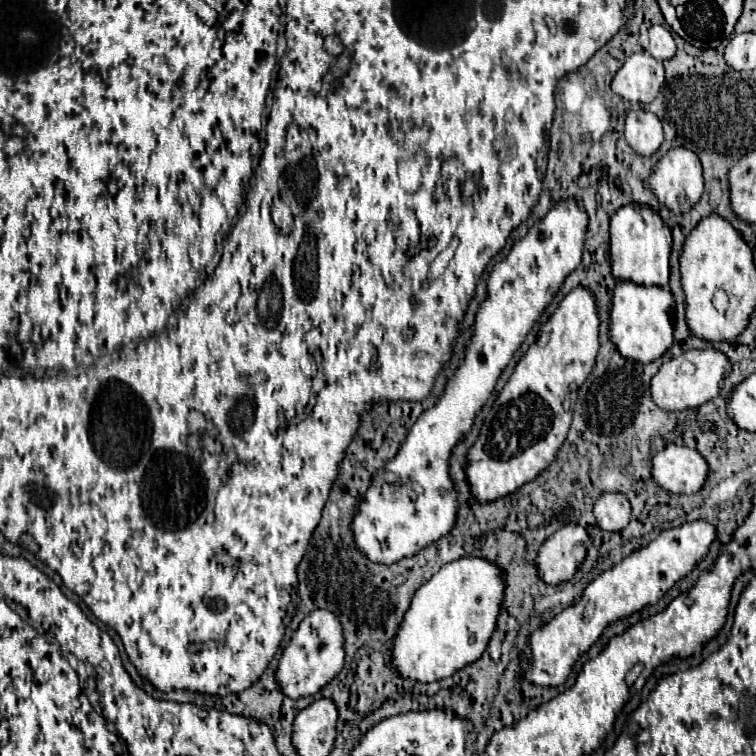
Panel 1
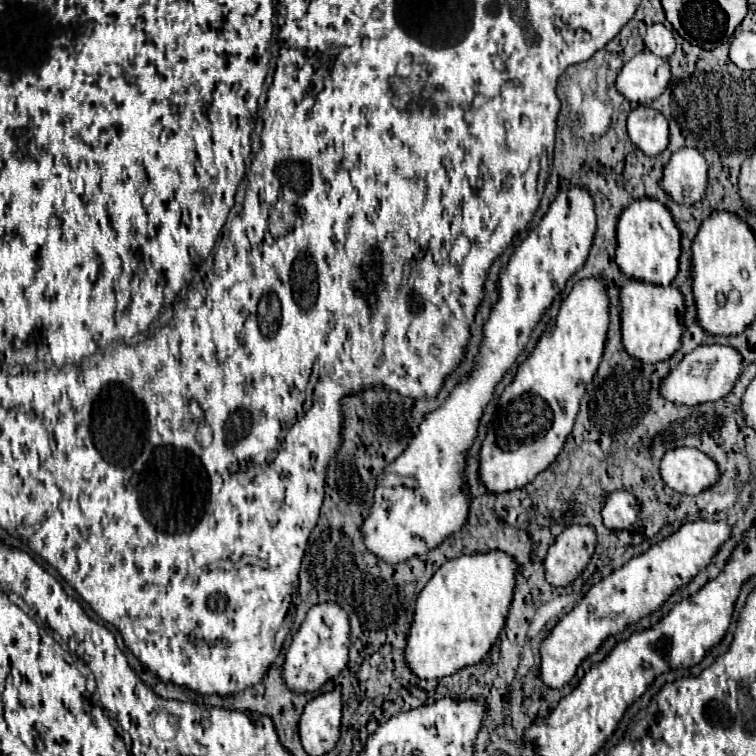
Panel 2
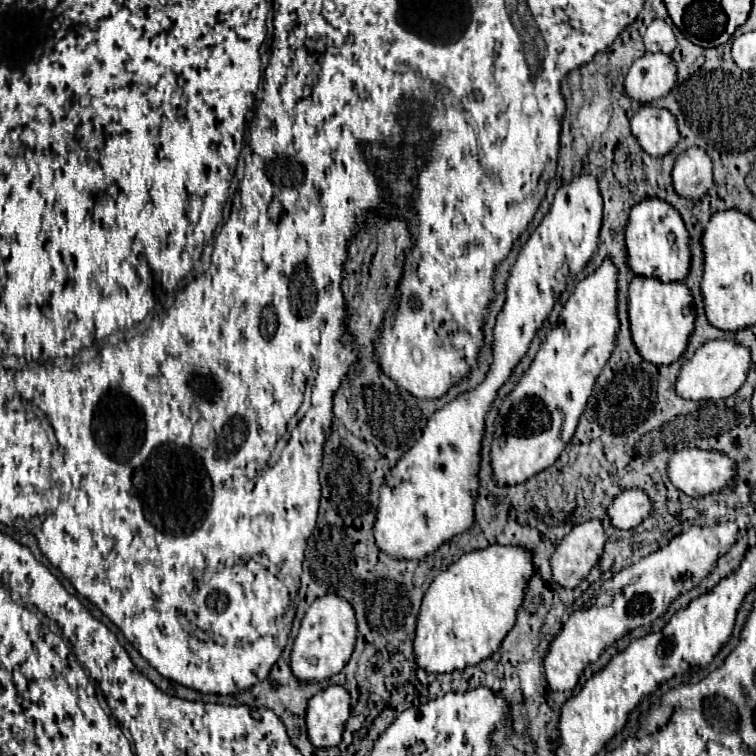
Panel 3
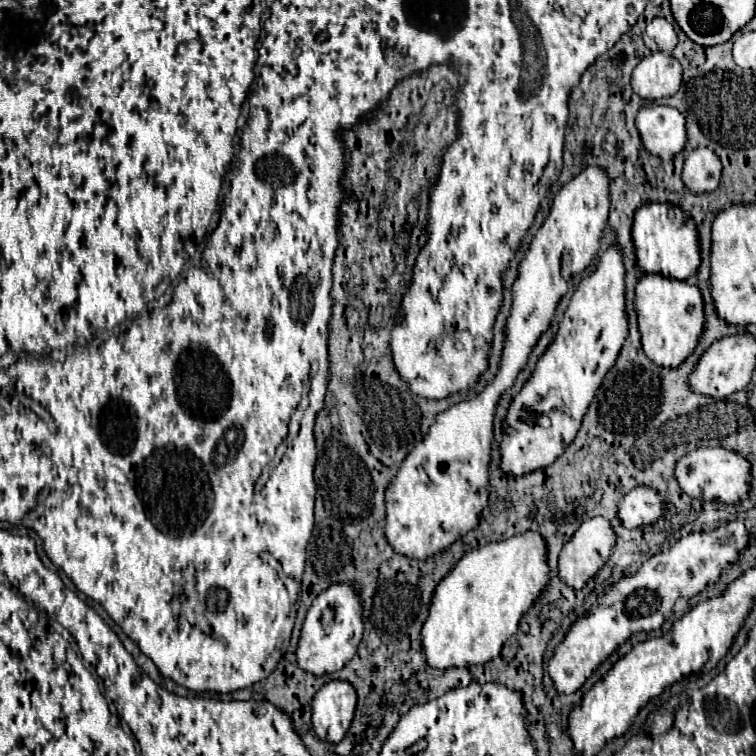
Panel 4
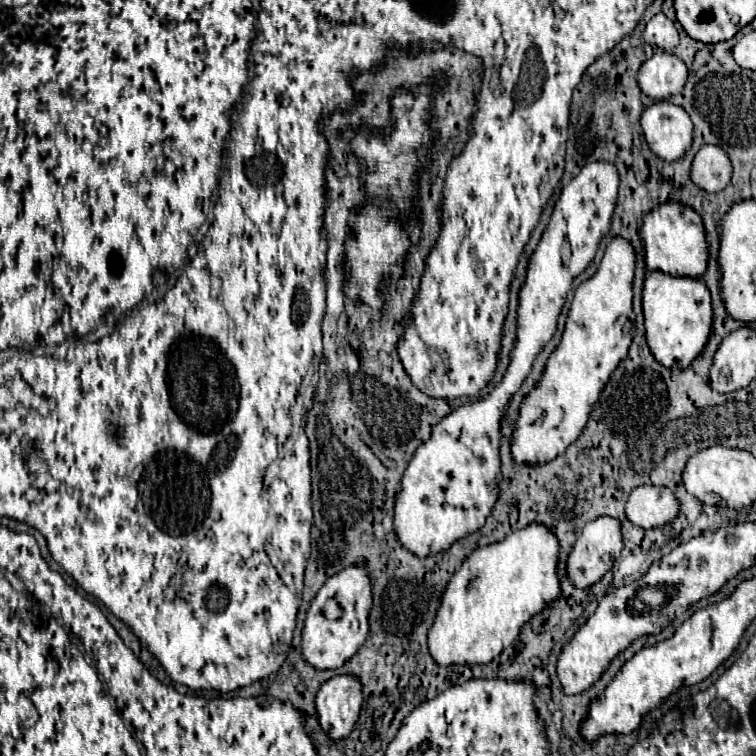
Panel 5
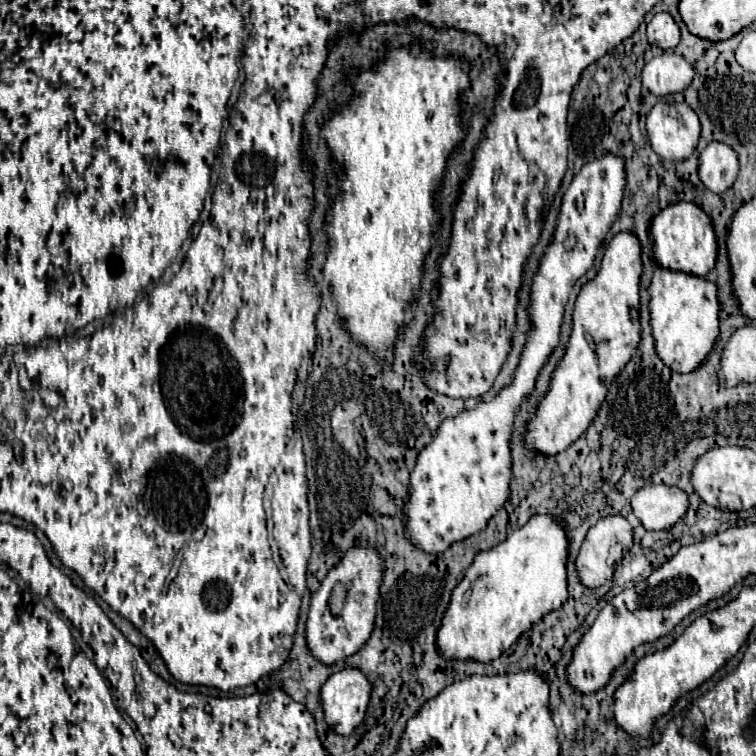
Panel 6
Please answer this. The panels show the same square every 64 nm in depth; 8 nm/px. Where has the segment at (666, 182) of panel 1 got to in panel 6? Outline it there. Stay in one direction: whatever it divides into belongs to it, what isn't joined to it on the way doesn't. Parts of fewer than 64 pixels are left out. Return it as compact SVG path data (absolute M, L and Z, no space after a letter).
M710 142L698 156L698 176L700 182L712 192L726 192L738 174L736 152L722 144Z

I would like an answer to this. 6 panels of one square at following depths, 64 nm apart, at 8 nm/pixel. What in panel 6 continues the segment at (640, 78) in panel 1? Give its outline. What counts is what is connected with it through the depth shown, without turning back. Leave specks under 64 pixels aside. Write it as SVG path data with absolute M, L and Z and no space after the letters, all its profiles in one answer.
M668 52L654 56L642 70L642 84L648 92L662 98L688 88L694 68L678 54Z

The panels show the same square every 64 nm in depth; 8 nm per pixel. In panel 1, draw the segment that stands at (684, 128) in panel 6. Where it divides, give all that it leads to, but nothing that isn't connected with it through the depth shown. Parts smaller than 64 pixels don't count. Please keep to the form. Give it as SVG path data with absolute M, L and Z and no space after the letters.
M630 110L626 116L626 130L624 130L628 146L642 154L654 154L662 144L662 124L652 112L644 110Z

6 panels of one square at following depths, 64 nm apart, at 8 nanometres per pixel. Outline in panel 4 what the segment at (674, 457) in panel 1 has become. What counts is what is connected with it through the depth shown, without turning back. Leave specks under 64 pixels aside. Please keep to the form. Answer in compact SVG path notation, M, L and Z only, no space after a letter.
M698 448L694 452L684 454L676 462L676 482L680 488L700 500L720 500L726 504L734 504L740 498L746 496L748 492L748 482L750 482L750 462L742 458L736 452L724 450L724 448Z

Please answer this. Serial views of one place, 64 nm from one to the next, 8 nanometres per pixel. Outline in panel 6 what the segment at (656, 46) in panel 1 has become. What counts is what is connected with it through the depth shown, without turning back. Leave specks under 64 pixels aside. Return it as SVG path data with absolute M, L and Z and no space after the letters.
M654 14L648 22L648 44L662 50L672 50L680 42L680 30L670 14Z

